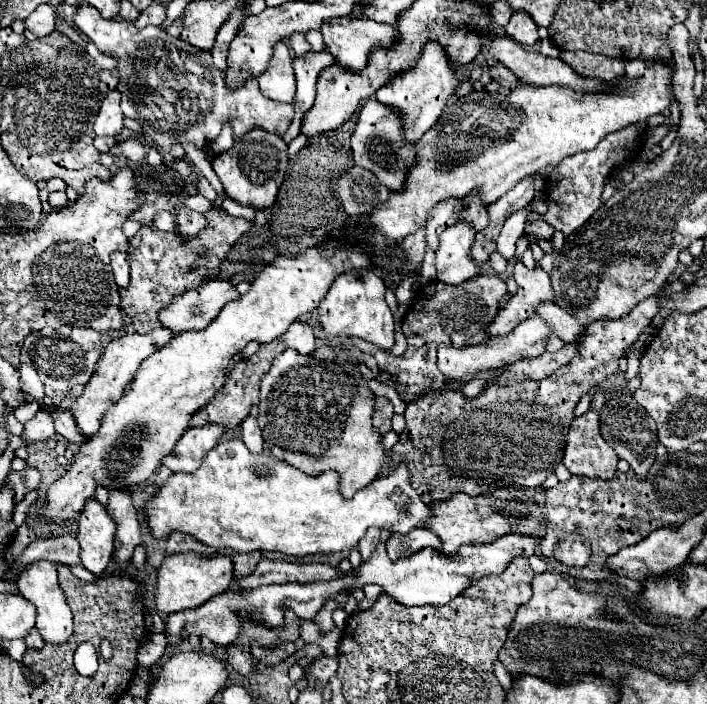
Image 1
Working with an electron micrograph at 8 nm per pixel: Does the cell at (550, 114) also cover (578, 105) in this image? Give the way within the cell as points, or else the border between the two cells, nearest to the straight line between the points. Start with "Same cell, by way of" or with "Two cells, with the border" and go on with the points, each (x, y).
Same cell, by way of (564, 112)

